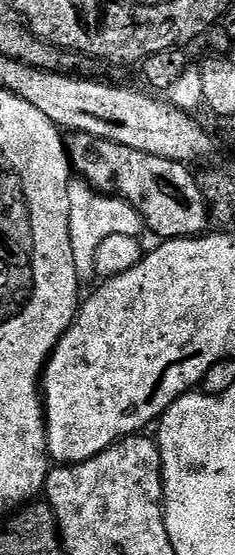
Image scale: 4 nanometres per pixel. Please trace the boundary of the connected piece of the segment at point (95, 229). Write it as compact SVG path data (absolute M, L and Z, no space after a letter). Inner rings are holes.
M81 180L71 181L68 188L68 232L72 236L72 261L76 264L79 283L95 281L96 248L100 248L100 244L108 240L108 236L117 234L138 236L143 230L144 223L136 208L132 208L123 198L102 194Z

